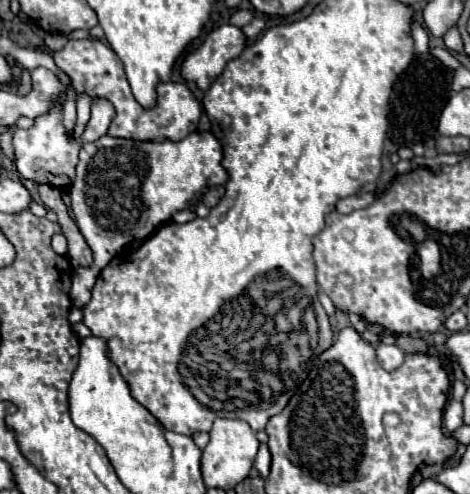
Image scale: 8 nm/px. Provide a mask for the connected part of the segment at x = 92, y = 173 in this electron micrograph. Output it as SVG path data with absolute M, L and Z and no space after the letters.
M193 131L181 141L171 141L171 139L133 141L133 139L103 135L101 139L83 145L79 153L77 177L69 189L69 197L71 197L71 211L75 215L75 221L85 241L91 247L93 265L73 269L73 287L69 293L73 299L73 305L75 307L87 305L87 301L91 299L91 289L95 285L95 279L101 273L99 269L103 269L114 257L121 254L135 235L139 235L139 239L149 237L157 227L171 221L173 213L197 205L207 189L227 183L227 171L223 169L221 159L223 159L223 147L211 131Z

